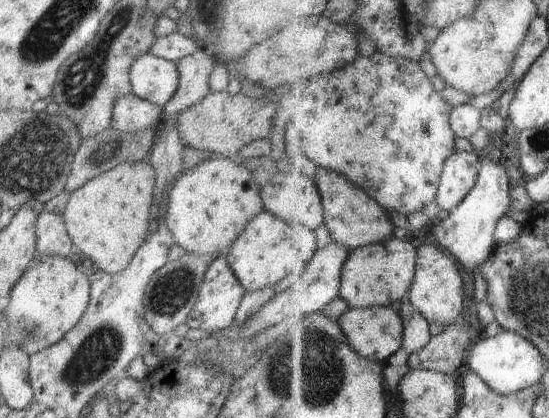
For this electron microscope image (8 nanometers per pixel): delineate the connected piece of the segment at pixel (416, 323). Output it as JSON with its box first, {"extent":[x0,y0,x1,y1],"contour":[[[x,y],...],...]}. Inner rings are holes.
{"extent":[399,297,433,354],"contour":[[[406,297],[399,306],[399,312],[404,318],[405,339],[404,348],[409,354],[417,354],[433,339],[430,321]]]}

